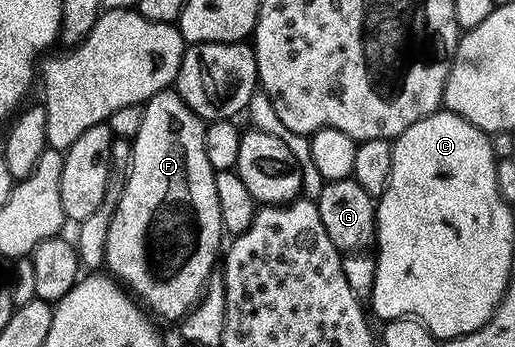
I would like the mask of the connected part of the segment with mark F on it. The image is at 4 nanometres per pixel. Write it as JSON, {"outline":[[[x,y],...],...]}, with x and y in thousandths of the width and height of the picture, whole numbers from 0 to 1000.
{"outline":[[[326,254],[297,274],[278,305],[274,380],[266,380],[254,409],[247,527],[212,646],[204,758],[210,767],[206,775],[241,827],[260,839],[295,896],[301,890],[317,916],[348,922],[369,902],[386,867],[406,795],[419,775],[429,732],[425,695],[437,686],[429,599],[421,588],[419,499],[406,473],[406,450],[398,450],[394,343],[371,320],[367,300],[359,300],[359,288],[351,288],[338,256]]]}

